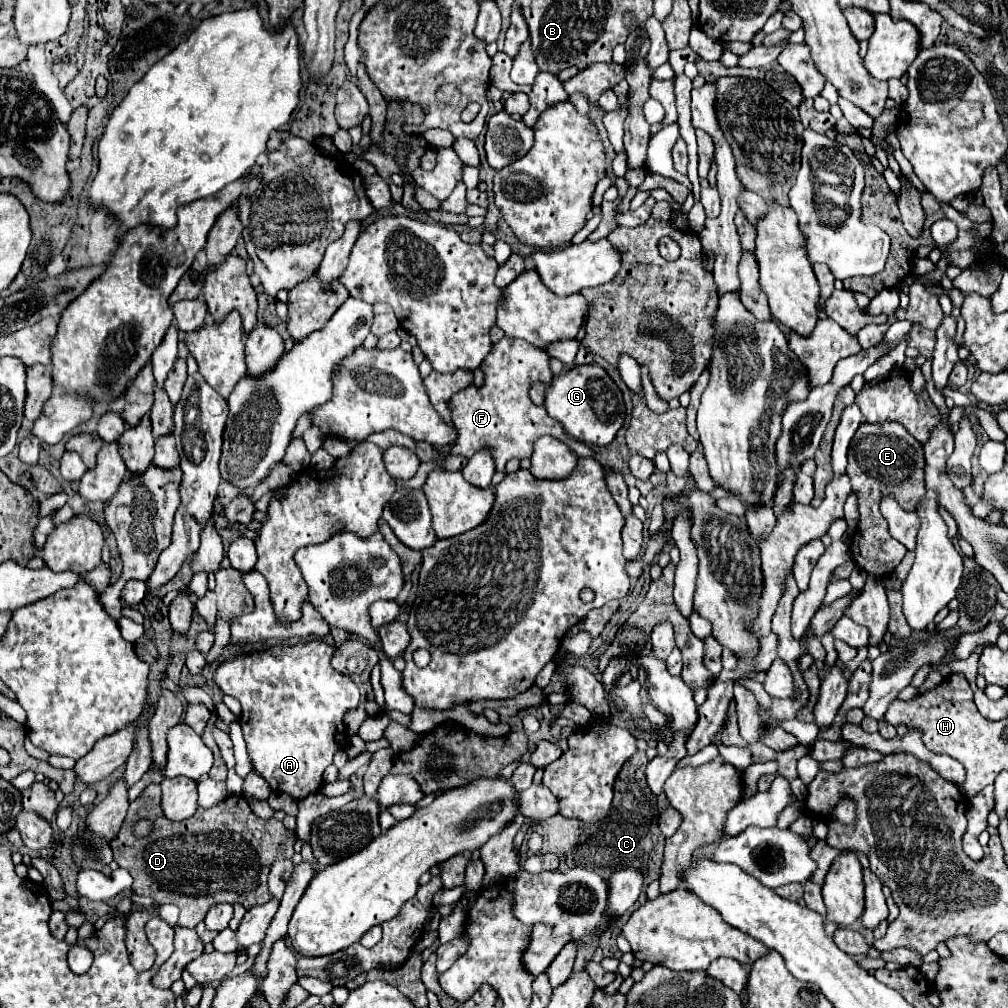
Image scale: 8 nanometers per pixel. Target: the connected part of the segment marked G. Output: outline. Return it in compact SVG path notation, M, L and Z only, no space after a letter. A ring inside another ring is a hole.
M597 364L575 366L555 376L545 396L545 408L551 418L563 424L567 434L591 446L611 444L625 420L625 406L621 400L621 392L617 384L609 378L609 374Z

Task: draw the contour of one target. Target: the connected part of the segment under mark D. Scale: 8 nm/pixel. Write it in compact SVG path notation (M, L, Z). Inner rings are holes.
M149 784L137 796L137 800L133 800L129 804L127 818L125 818L121 830L117 832L117 836L111 840L115 862L133 876L133 890L137 894L151 896L157 906L161 906L161 904L179 906L181 914L179 914L177 924L187 926L187 928L195 928L205 918L205 914L209 912L209 908L213 904L219 904L219 902L235 904L237 902L245 910L249 910L255 904L265 904L267 900L273 898L267 888L267 874L271 870L273 858L277 852L287 854L287 858L291 858L293 842L295 842L295 836L287 834L285 826L279 820L275 820L275 818L263 820L263 818L255 816L253 810L249 808L249 802L245 800L245 796L227 796L213 808L207 808L207 810L197 808L197 812L191 818L181 820L181 822L171 822L163 816L159 800L161 800L159 784ZM139 818L151 818L155 822L155 834L151 834L151 838L145 838L143 842L135 840L131 836L131 826Z

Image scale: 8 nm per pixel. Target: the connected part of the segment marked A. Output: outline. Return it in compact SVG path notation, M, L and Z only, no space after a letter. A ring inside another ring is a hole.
M323 640L301 642L295 646L273 646L261 654L229 658L215 674L217 686L225 694L237 698L243 706L239 722L255 772L267 780L273 792L285 792L295 800L301 800L321 788L323 770L333 762L333 754L347 746L343 714L359 704L359 688L351 678L331 668L331 654L333 646Z

